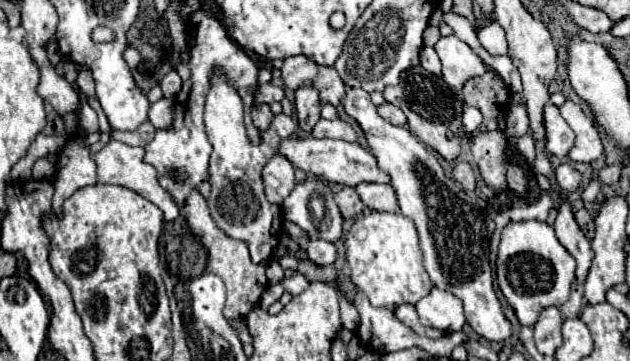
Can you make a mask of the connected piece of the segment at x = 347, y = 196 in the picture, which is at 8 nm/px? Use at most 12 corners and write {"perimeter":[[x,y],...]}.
{"perimeter":[[343,187],[335,195],[343,219],[363,213],[363,203],[353,187]]}

